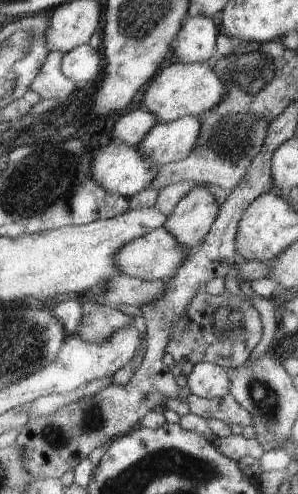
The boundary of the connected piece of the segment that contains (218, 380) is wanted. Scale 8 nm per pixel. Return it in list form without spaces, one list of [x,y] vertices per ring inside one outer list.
[[[201,362],[195,364],[188,374],[188,388],[203,399],[219,399],[228,395],[228,376],[222,365]]]

